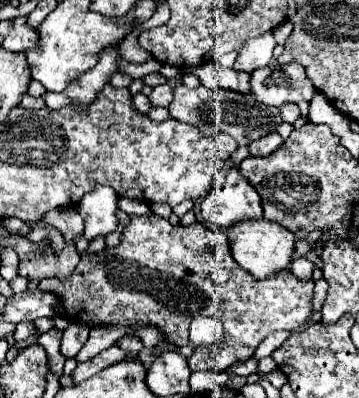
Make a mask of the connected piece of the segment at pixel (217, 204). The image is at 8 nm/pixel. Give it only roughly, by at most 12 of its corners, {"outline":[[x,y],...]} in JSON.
{"outline":[[232,166],[206,194],[202,216],[224,230],[262,218],[254,186]]}

